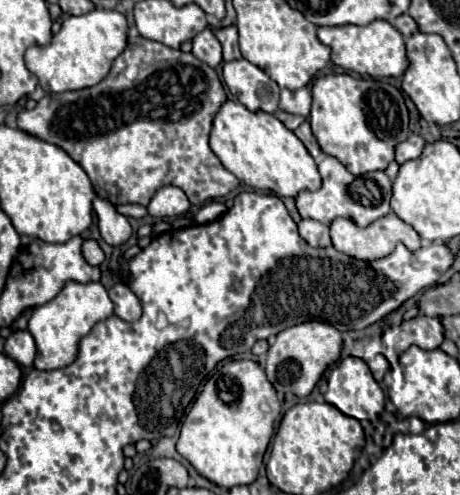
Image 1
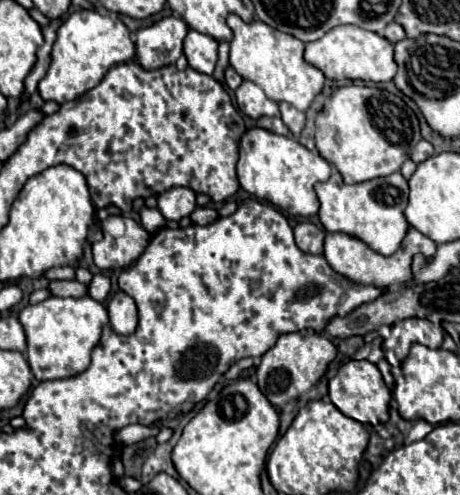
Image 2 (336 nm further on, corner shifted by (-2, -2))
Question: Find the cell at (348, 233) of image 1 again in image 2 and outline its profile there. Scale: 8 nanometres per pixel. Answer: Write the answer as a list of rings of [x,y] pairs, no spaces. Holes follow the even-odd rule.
[[[409,228],[401,248],[393,254],[393,256],[381,256],[375,250],[371,250],[367,244],[363,244],[361,240],[343,234],[343,232],[327,232],[325,242],[323,242],[323,256],[327,258],[329,266],[337,272],[343,274],[345,278],[357,282],[357,284],[365,284],[365,286],[377,286],[377,288],[389,288],[393,284],[407,284],[413,280],[413,272],[411,272],[411,262],[415,254],[423,254],[427,260],[431,260],[435,256],[437,244],[433,240],[429,240],[427,236],[423,236],[419,230]]]

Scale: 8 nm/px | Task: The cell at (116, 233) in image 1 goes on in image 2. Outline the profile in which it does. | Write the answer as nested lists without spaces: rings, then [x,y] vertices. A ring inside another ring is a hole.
[[[131,218],[123,220],[125,220],[123,236],[113,238],[105,232],[103,240],[93,244],[93,260],[99,270],[129,266],[131,262],[135,262],[135,258],[139,258],[139,254],[145,250],[149,242],[149,232],[141,224],[137,224]]]

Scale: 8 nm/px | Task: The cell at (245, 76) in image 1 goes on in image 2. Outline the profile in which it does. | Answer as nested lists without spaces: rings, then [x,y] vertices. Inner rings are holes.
[[[243,80],[243,84],[235,90],[235,100],[239,110],[253,120],[261,116],[279,116],[277,102],[269,100],[263,90],[249,80]]]

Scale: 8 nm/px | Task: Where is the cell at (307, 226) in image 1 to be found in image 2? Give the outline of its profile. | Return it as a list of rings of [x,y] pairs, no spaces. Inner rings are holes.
[[[301,222],[295,226],[295,244],[307,254],[323,254],[325,232],[311,222]]]

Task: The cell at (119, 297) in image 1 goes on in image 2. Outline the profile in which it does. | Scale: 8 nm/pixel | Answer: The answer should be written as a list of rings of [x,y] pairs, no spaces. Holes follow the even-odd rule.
[[[117,292],[109,300],[107,312],[109,312],[109,322],[117,334],[129,336],[135,332],[135,328],[137,328],[137,306],[135,306],[135,300],[131,296],[127,296],[125,292]]]

